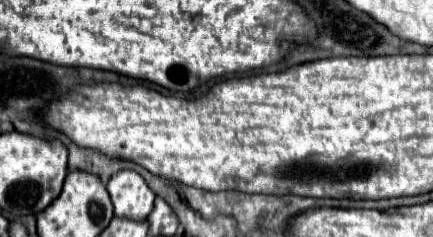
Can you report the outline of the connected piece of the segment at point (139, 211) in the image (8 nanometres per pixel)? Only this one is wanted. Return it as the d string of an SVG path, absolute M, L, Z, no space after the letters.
M118 170L110 178L106 188L110 192L116 216L142 220L154 208L154 198L156 198L154 192L148 188L144 178L134 170Z

